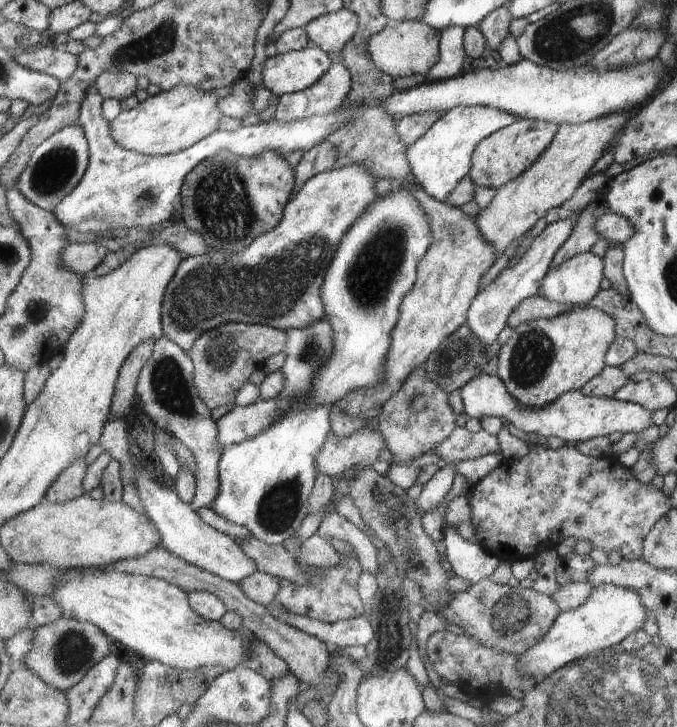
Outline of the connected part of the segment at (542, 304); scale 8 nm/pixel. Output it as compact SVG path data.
M539 294L523 300L511 313L507 320L507 326L515 329L518 325L541 318L552 318L562 314L568 309L575 309L572 305L562 305L549 301Z

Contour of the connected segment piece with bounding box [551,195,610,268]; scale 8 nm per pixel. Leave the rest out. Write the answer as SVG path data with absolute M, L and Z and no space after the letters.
M600 195L593 200L576 218L567 241L560 246L551 262L551 268L566 262L573 256L592 250L592 246L600 240L596 230L597 219L610 212L605 196Z

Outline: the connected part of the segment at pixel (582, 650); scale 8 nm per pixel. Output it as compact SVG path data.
M600 585L594 588L588 600L576 610L560 613L554 624L542 635L542 638L531 646L526 653L517 656L519 673L539 680L538 677L547 677L563 666L584 659L590 653L597 653L606 649L617 650L621 642L631 633L642 629L646 620L646 608L642 604L640 595L614 585Z

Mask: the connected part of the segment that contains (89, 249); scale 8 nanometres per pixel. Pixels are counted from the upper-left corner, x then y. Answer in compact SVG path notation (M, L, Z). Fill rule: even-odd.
M99 242L72 243L62 256L63 263L73 271L86 277L107 260L110 250Z

